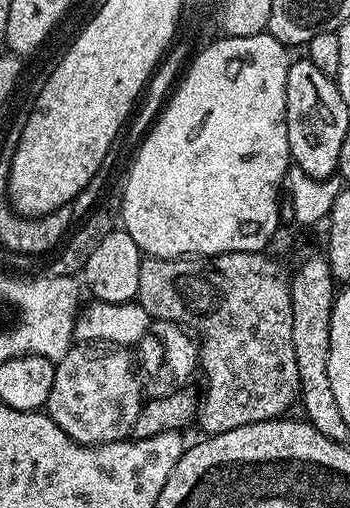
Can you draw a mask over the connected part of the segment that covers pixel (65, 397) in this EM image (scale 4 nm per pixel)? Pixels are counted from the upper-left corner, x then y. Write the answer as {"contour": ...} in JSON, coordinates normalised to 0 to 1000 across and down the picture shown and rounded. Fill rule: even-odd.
{"contour":[[[220,675],[197,685],[191,697],[160,717],[154,760],[143,760],[131,809],[137,821],[214,872],[329,874],[334,866],[357,864],[374,852],[403,797],[406,756],[383,730],[383,709],[363,683]]]}

